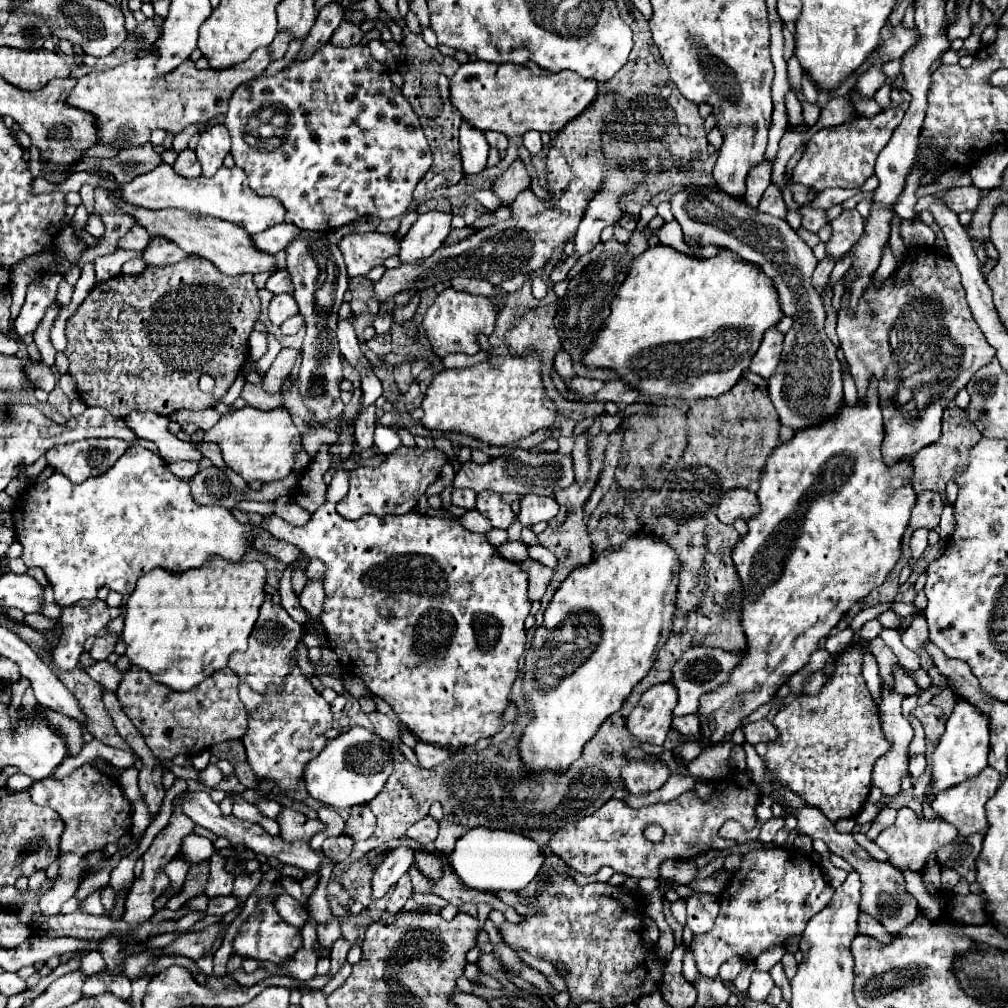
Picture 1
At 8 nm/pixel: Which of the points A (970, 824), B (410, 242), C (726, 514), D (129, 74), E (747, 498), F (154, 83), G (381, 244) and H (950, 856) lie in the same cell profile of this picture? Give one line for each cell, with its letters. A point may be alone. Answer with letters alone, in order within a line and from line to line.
A
B
C E
D F
G
H

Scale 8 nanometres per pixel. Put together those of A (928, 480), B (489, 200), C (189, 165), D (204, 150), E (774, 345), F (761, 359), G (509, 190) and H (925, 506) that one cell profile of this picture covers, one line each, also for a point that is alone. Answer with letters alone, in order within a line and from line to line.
A
B
C
D
E F
G
H

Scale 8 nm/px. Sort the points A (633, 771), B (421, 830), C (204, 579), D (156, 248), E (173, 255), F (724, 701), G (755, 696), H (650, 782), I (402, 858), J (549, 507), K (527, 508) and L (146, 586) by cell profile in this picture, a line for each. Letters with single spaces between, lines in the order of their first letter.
A H
B
C L
D E
F G
I
J K

